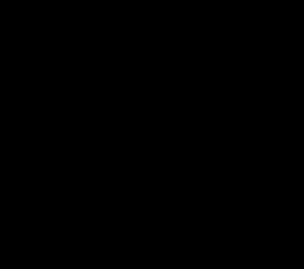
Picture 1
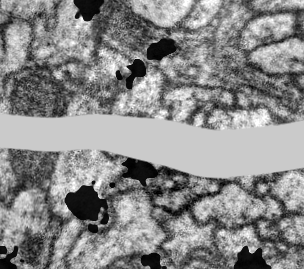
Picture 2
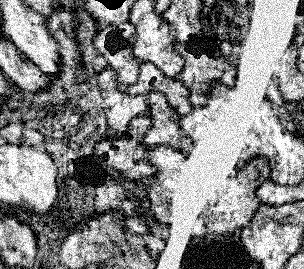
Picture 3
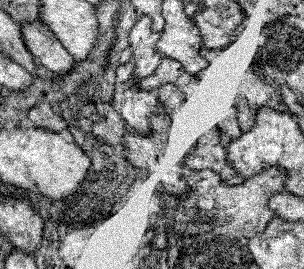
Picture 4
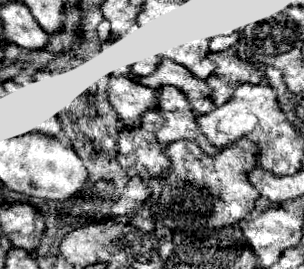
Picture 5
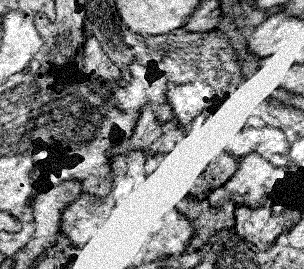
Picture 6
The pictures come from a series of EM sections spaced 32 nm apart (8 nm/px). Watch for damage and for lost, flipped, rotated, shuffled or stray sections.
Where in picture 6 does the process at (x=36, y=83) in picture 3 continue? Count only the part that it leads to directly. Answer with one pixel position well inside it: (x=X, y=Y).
(x=280, y=33)

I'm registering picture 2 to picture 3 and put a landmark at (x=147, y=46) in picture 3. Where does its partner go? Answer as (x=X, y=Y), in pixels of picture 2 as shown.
(x=234, y=195)

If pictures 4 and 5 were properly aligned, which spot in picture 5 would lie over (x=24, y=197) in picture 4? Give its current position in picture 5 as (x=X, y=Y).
(x=29, y=204)

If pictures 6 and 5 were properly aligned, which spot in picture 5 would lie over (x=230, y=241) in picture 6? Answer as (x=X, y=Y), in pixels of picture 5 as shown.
(x=245, y=46)

